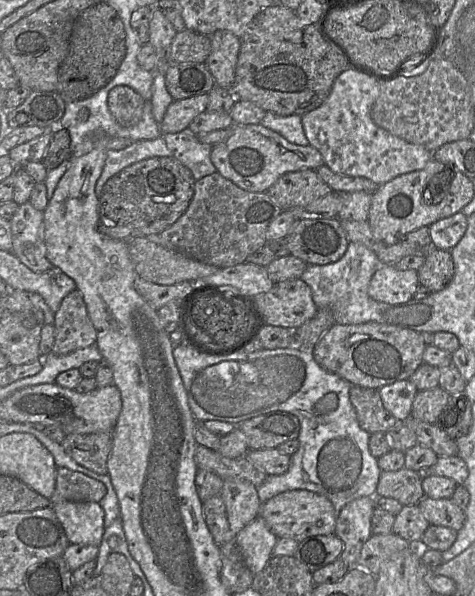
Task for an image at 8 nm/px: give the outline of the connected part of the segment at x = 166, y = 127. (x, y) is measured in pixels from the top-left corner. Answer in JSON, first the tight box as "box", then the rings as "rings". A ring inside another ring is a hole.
{"box":[159,94,209,134],"rings":[[[209,94],[174,100],[159,123],[162,134],[178,133],[187,129],[199,114],[207,111]]]}

